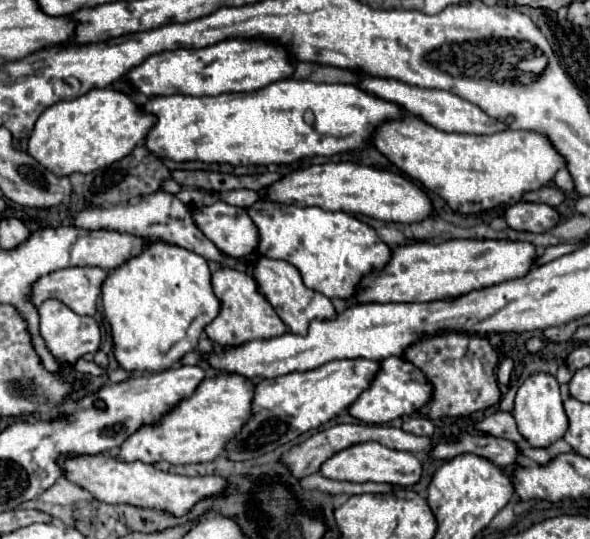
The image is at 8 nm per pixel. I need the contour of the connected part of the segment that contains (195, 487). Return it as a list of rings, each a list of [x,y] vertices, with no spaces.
[[[82,455],[74,459],[60,459],[60,465],[64,467],[64,475],[90,491],[98,501],[102,503],[128,503],[134,507],[156,507],[156,511],[168,511],[170,515],[184,517],[200,499],[212,497],[212,495],[224,495],[228,481],[220,475],[204,475],[204,477],[186,477],[186,475],[174,475],[156,469],[154,465],[146,465],[142,461],[124,463],[118,461],[114,455]]]

